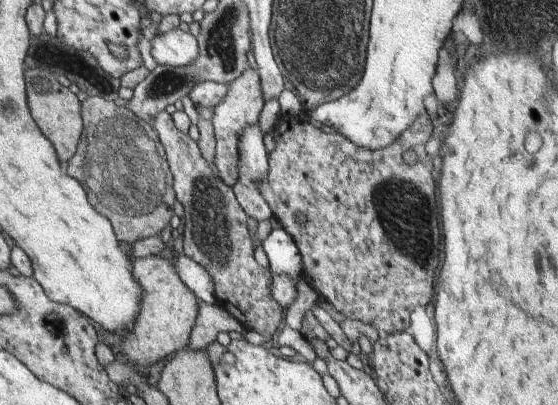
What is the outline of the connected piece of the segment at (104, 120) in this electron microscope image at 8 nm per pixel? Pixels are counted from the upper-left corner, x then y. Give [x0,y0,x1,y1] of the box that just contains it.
[67,97,177,244]

